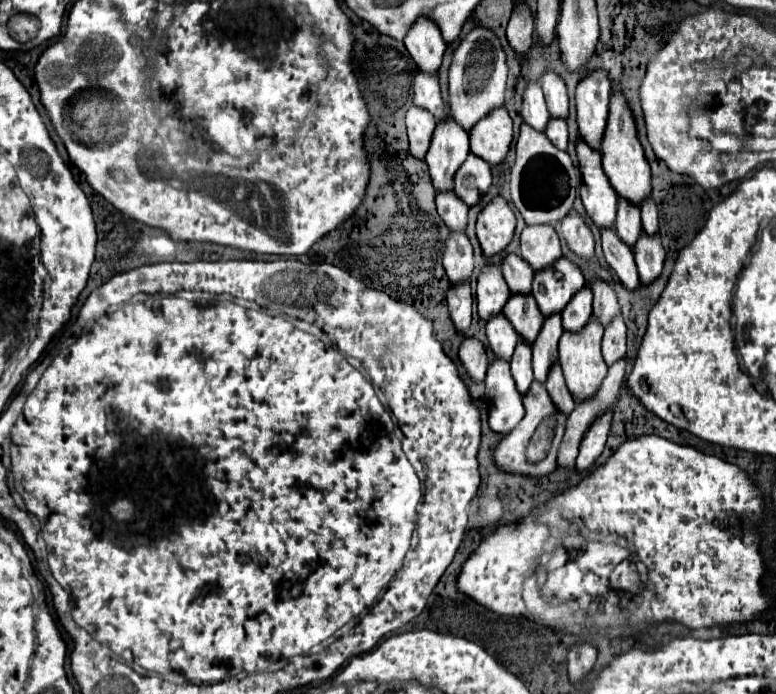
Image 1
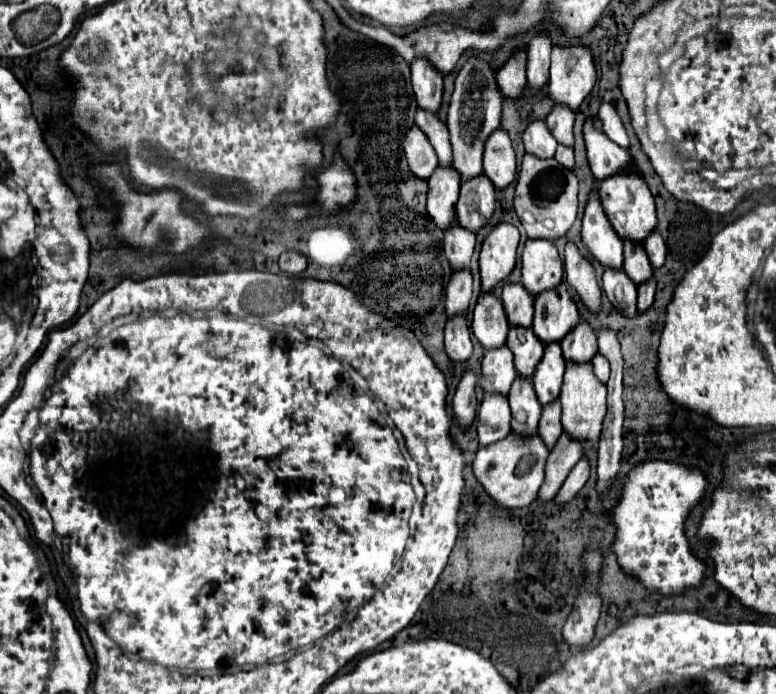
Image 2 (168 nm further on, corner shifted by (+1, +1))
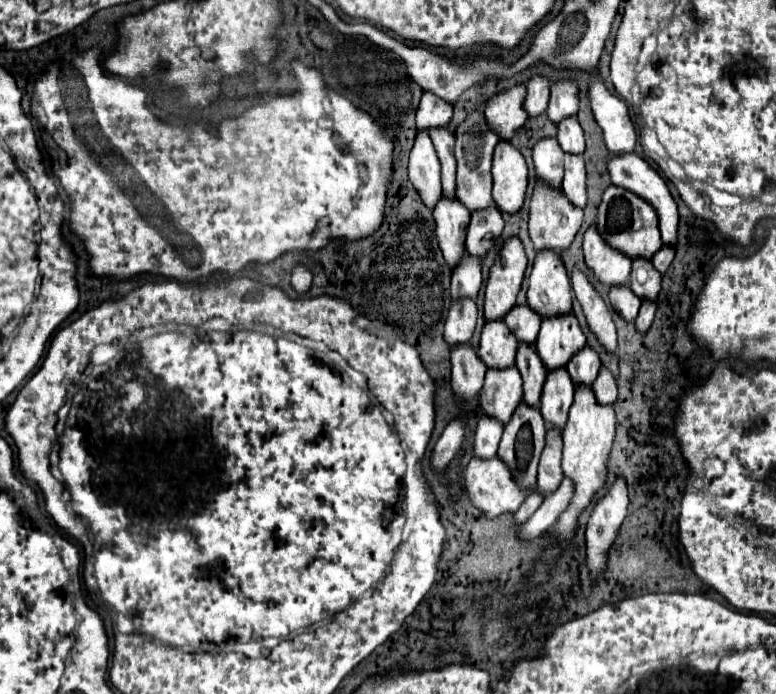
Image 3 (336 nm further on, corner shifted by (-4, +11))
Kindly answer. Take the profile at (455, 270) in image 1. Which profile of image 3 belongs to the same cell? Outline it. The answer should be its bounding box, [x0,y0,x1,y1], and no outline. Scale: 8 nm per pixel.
[444,300,476,346]

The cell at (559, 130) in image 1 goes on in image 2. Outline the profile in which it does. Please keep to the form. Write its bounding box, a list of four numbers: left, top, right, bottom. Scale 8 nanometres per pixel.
[555,144,575,170]

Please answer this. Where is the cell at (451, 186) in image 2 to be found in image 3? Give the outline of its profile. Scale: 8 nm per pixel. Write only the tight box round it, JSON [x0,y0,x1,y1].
[434,196,470,266]

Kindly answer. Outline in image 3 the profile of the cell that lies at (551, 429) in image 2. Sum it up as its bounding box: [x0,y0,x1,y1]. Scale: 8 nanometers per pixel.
[538,426,562,494]

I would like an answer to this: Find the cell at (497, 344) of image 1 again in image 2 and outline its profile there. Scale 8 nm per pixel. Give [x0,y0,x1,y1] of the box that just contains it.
[479,346,517,396]

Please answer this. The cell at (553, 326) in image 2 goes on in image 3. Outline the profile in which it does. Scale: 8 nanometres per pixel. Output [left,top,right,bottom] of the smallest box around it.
[536,312,586,370]

